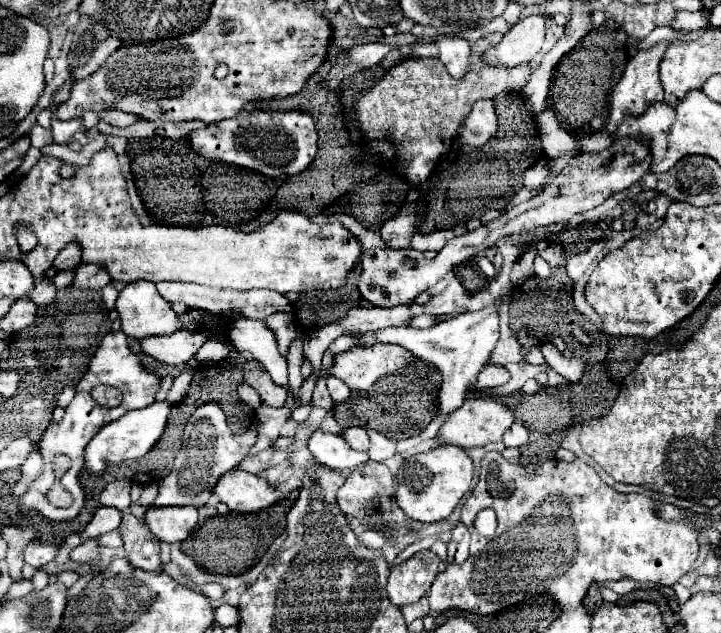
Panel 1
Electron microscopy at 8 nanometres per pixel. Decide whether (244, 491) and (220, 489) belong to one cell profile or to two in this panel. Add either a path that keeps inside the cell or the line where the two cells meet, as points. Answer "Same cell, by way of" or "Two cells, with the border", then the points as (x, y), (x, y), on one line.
Same cell, by way of (232, 486)

